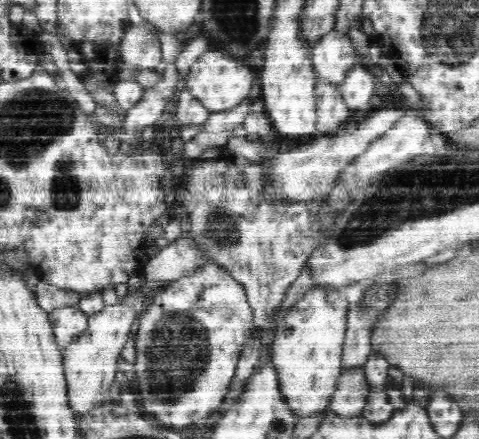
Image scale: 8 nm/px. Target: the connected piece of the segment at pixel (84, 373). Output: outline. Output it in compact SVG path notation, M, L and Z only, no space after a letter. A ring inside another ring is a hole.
M138 291L114 305L105 306L100 312L88 317L84 333L80 333L68 346L62 348L68 408L74 410L75 415L78 412L86 414L106 402L106 398L110 398L110 386L118 370L117 359L120 358L132 321L138 314L140 317L149 303L149 296Z

